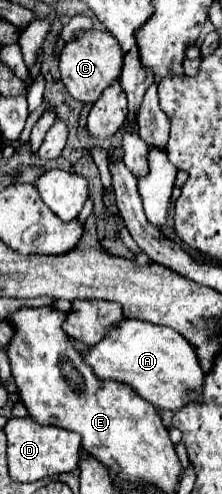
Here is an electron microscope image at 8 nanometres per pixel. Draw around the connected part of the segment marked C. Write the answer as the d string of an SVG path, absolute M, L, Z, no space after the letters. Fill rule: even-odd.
M80 29L74 33L74 39L68 41L60 51L58 67L68 93L86 105L92 105L100 97L100 93L120 77L122 49L106 29Z

